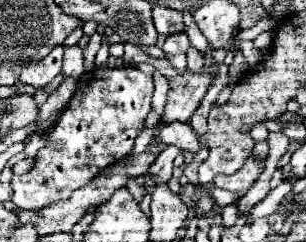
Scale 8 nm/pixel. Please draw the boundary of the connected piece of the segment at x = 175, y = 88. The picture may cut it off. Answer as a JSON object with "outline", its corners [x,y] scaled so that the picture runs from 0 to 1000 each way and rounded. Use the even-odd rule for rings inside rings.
{"outline":[[[683,207],[676,231],[670,231],[670,298],[663,306],[605,298],[598,314],[585,314],[552,273],[552,256],[539,256],[539,240],[500,240],[493,231],[487,264],[507,273],[507,289],[520,289],[552,331],[539,463],[526,479],[533,512],[572,504],[572,496],[592,496],[592,504],[618,504],[624,496],[631,463],[657,430],[657,413],[663,413],[663,397],[670,397],[670,380],[676,380],[676,364],[683,364],[683,347],[696,331],[696,306],[676,289],[696,264],[690,215],[696,207]]]}

